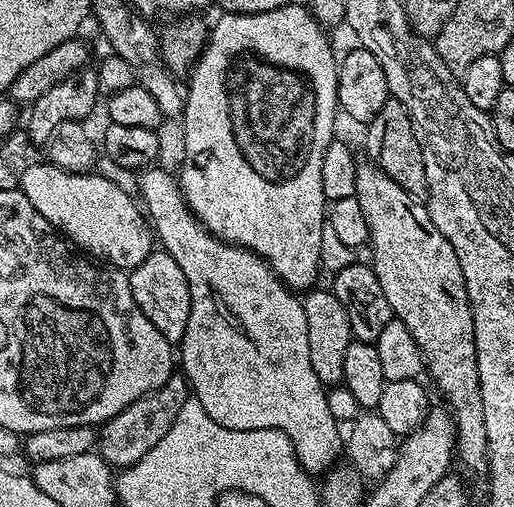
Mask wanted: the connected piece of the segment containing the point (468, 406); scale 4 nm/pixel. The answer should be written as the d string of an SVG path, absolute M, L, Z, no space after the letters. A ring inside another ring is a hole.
M365 160L357 167L357 175L355 176L355 197L359 200L359 208L363 208L363 216L367 220L367 228L369 229L368 249L373 249L373 259L371 265L375 276L379 276L379 285L383 287L383 296L387 296L387 304L391 304L393 309L393 317L407 328L407 332L411 332L411 336L415 340L415 344L421 353L421 361L424 369L429 370L429 374L433 377L433 382L437 385L439 393L445 397L444 405L447 407L449 414L453 417L454 428L456 430L456 461L462 462L467 469L473 474L484 475L489 469L489 452L487 450L487 424L483 424L483 396L479 396L479 368L477 367L477 353L475 352L475 324L473 323L473 313L471 312L471 304L467 296L467 288L463 280L463 268L459 268L459 256L455 256L455 248L451 248L451 244L447 244L447 240L439 232L439 228L435 228L435 224L431 224L431 216L429 215L429 207L418 195L408 194L403 188L399 188L399 184L395 184L395 180L391 180L391 176L387 176L387 172L383 172L372 162Z

